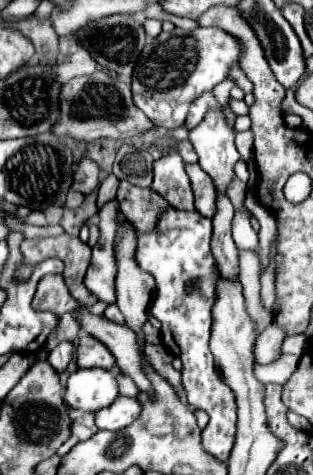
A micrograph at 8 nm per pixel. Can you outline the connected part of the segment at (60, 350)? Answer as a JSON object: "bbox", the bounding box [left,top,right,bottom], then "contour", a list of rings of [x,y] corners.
{"bbox":[49,343,75,371],"contour":[[[61,343],[61,345],[57,345],[51,353],[49,353],[49,363],[51,363],[51,367],[55,367],[55,371],[65,371],[67,369],[67,365],[71,363],[71,359],[73,359],[73,349],[75,349],[75,345],[73,343]]]}

